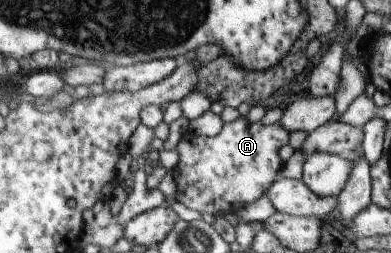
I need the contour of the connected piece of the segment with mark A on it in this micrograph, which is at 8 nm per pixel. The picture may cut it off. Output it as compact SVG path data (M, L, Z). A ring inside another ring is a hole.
M238 116L231 122L222 123L215 137L193 134L188 128L175 145L178 155L173 169L175 193L165 197L165 205L180 203L199 213L213 217L235 214L238 209L251 205L279 174L283 162L277 151L287 144L288 131L279 121L263 125L261 121L250 123Z

